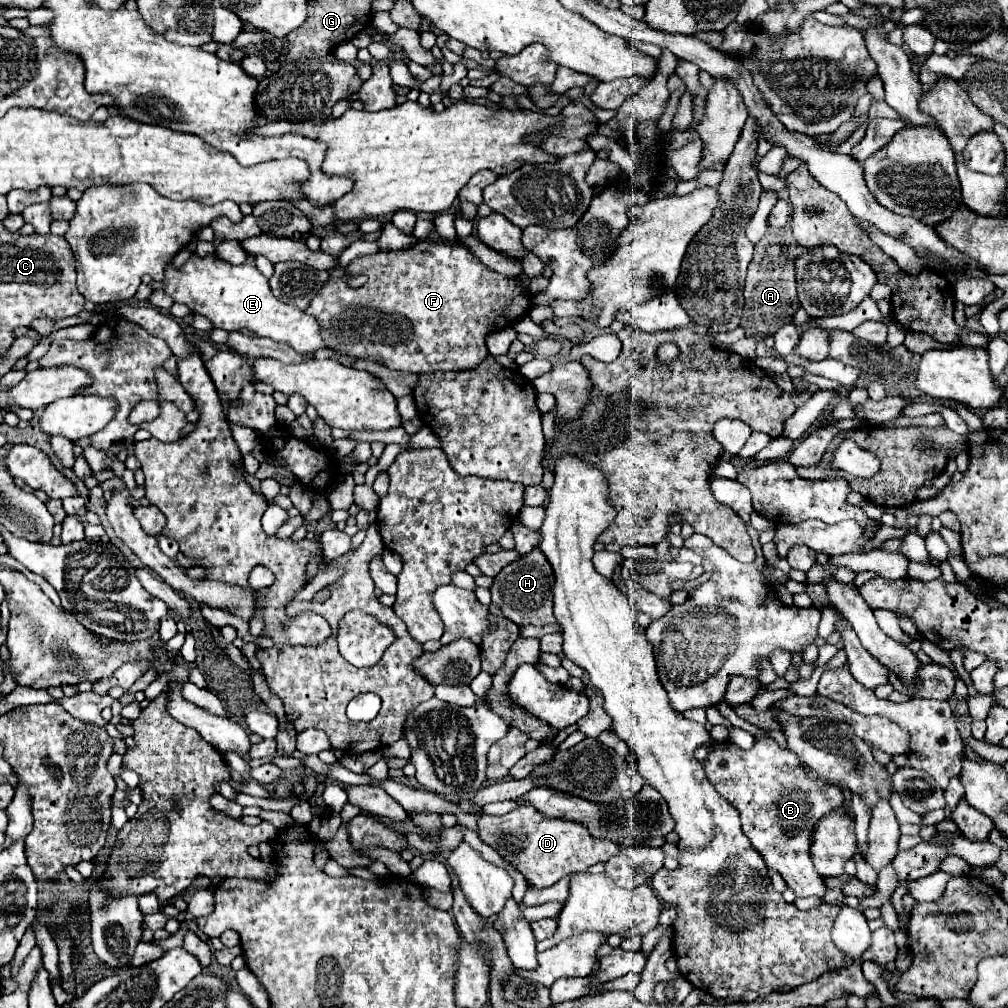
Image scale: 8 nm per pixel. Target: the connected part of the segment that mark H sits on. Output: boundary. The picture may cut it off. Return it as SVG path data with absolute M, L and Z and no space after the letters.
M533 548L529 554L521 556L519 560L507 564L493 580L491 586L491 596L497 608L501 608L503 616L515 622L517 626L543 626L543 624L553 624L557 622L551 608L553 608L553 584L555 584L555 574L545 558L545 554L539 548Z

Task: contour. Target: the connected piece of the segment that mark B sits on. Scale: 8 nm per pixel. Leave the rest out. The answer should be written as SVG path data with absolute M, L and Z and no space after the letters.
M769 736L755 740L751 750L741 750L731 740L713 742L703 768L715 790L737 808L745 836L767 866L777 870L797 896L823 896L827 886L817 876L809 850L817 822L843 804L843 790L805 780L793 752L781 748Z

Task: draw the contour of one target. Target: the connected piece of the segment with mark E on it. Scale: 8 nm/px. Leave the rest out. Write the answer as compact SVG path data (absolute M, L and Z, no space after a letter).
M213 254L205 256L205 258L191 256L185 262L183 270L177 270L171 264L167 264L165 284L167 284L165 292L175 302L189 306L191 312L203 314L205 318L209 318L213 322L215 328L223 328L227 332L249 330L255 336L265 336L275 342L285 342L295 352L299 352L303 356L315 354L317 350L331 350L351 364L361 360L361 358L341 354L339 350L329 348L321 336L321 326L319 326L317 318L299 310L297 306L285 304L279 298L275 298L269 288L269 280L255 268L255 258L247 258L243 264L235 266L235 264L217 260Z

